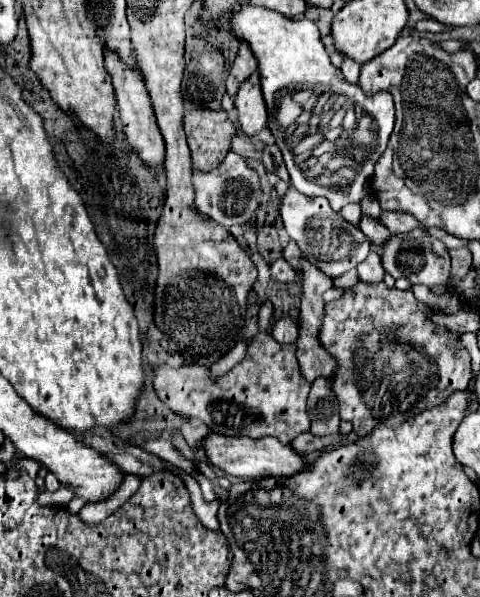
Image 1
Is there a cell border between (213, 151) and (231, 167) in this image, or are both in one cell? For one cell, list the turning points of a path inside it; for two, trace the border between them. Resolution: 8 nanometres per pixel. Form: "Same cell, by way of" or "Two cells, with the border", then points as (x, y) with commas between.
Two cells, with the border (194, 170), (201, 170), (207, 172), (216, 169), (225, 160), (225, 157), (228, 155), (228, 152), (231, 151)

